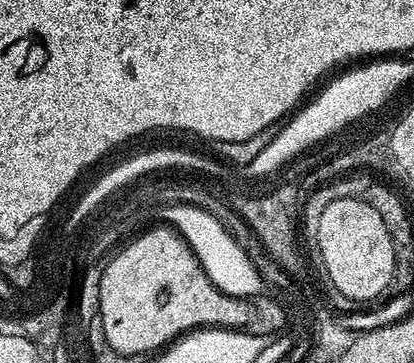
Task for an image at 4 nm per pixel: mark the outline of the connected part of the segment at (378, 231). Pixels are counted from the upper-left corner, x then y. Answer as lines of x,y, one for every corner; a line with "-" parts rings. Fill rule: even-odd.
334,197
327,204
327,208
323,208
323,212
316,215
315,222
317,222
315,235
325,250
327,270
333,274
334,281
337,281
353,298
373,296
375,299
380,299
381,293
385,294
389,290
389,281
397,273
397,253
393,247
391,232
387,232
387,224
383,224
383,216
379,216
379,212
375,212
373,205
366,202
364,197

